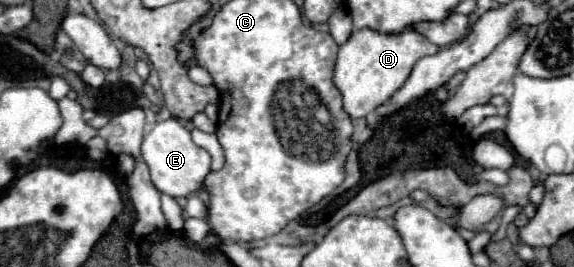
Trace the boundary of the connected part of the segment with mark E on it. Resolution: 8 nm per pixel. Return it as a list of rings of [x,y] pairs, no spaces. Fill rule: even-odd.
[[[177,118],[155,122],[155,126],[143,138],[141,158],[149,166],[151,180],[155,184],[155,188],[163,194],[173,196],[173,198],[191,196],[191,194],[199,192],[205,176],[209,174],[209,164],[211,164],[209,152],[205,152],[203,148],[193,144],[191,134]]]

